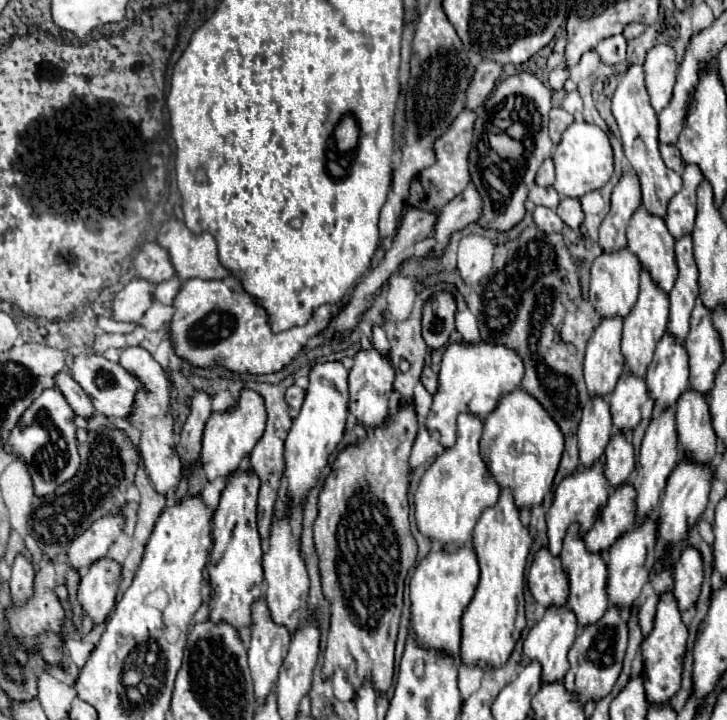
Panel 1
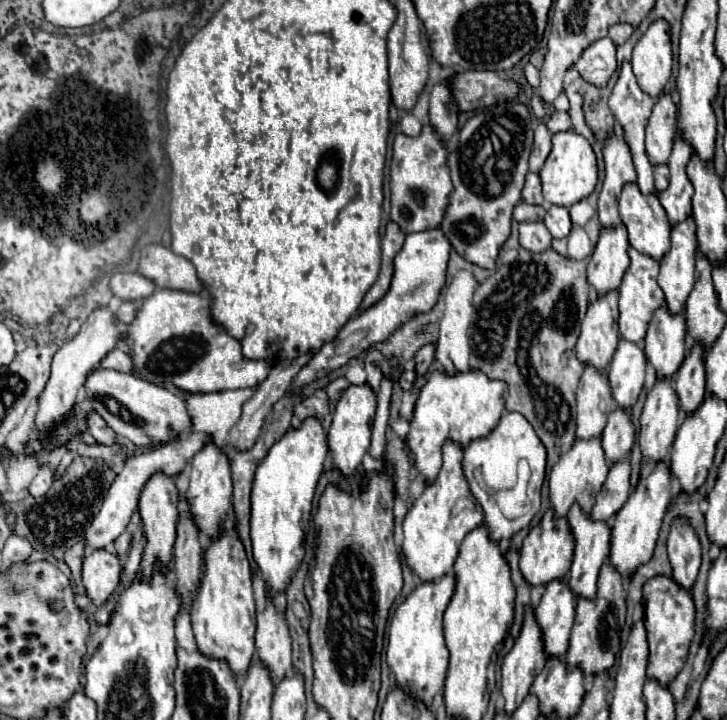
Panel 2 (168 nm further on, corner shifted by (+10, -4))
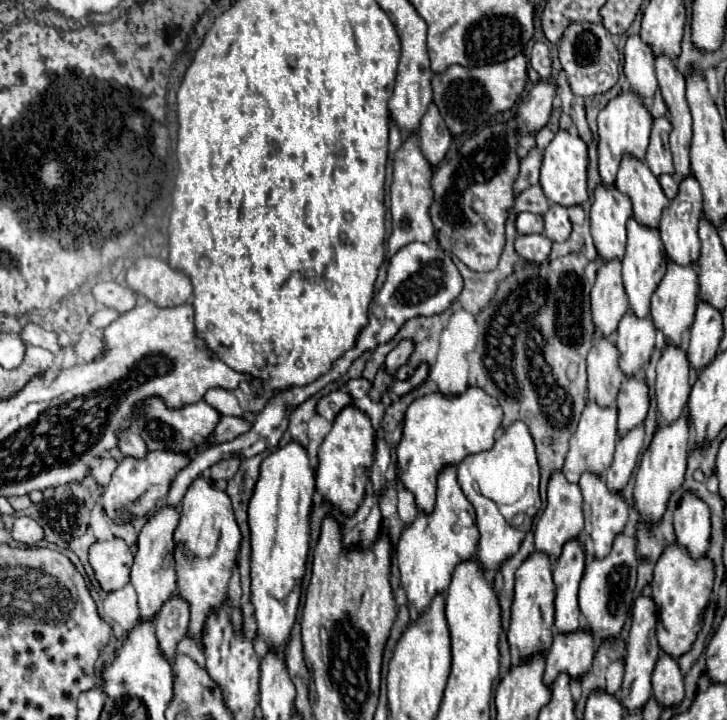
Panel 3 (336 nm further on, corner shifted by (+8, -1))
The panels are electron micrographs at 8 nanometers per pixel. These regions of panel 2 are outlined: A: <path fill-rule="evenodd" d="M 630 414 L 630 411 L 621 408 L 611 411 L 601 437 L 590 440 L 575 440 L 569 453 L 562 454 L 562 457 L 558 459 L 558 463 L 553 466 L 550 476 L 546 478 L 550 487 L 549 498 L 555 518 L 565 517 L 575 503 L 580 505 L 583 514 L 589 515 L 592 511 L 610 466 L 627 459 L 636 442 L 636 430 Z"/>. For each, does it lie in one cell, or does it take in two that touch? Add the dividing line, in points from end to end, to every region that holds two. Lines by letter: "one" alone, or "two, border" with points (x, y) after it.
A: two, border (600, 437), (599, 440), (604, 458), (610, 465)

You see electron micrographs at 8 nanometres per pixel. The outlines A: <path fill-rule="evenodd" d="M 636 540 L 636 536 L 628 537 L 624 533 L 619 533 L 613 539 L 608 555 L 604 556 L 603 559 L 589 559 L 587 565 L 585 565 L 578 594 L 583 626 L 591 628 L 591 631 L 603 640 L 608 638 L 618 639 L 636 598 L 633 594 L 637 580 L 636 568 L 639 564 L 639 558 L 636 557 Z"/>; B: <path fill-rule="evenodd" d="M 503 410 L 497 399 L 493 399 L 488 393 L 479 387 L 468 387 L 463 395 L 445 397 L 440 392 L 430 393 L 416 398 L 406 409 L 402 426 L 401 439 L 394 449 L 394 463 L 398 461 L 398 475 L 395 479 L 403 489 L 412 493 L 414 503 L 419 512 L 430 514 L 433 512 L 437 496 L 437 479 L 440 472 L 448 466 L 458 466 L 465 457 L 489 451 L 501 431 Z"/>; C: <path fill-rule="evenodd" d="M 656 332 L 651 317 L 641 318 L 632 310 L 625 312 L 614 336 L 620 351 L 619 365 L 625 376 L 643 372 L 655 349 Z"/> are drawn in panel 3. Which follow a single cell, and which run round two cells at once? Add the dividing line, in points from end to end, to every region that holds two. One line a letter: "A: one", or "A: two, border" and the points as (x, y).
A: one
B: one
C: one

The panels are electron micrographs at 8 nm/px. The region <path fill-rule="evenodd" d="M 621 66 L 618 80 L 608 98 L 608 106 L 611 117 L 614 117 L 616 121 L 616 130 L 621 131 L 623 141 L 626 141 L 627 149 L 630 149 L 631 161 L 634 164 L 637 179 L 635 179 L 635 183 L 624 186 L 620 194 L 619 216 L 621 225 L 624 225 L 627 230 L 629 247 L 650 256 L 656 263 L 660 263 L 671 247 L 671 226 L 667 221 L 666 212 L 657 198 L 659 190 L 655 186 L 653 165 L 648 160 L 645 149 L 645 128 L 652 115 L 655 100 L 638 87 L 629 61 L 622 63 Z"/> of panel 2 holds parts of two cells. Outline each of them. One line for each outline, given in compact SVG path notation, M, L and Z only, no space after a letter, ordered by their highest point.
M629 61L622 63L621 66L618 80L608 98L611 117L614 117L616 130L621 131L623 141L626 141L627 149L630 149L631 161L634 164L635 174L637 174L635 184L638 186L640 193L644 195L659 195L659 190L655 186L653 165L648 160L645 149L645 128L652 115L655 100L638 87L637 79Z
M632 183L624 186L618 204L621 225L624 225L627 230L629 247L641 254L650 256L656 263L660 263L671 247L671 226L657 195L641 194L638 186Z

